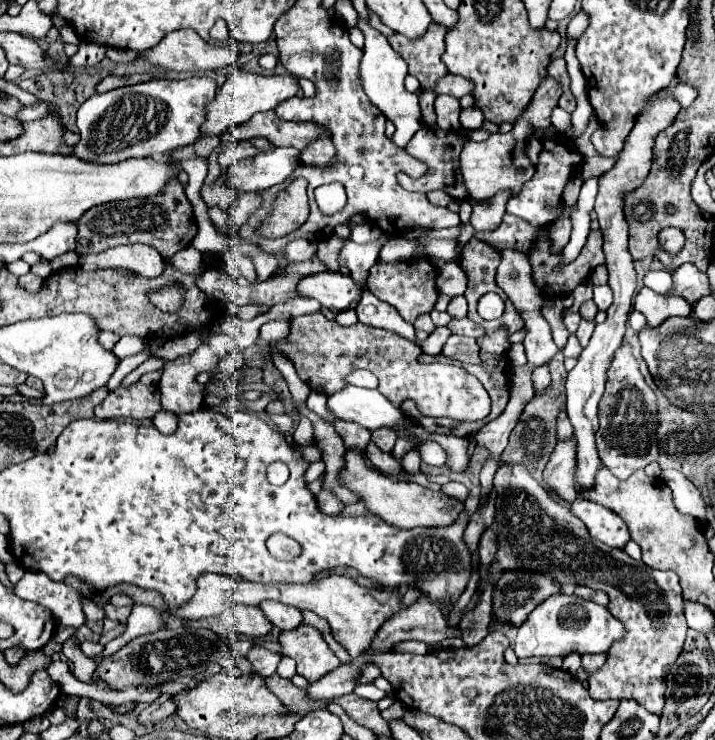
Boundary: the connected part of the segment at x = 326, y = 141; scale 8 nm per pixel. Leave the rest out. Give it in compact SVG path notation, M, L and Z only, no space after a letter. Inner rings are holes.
M322 136L322 140L316 140L314 144L310 144L310 148L300 152L300 160L316 166L328 166L334 158L334 152L336 150L332 144L332 136Z

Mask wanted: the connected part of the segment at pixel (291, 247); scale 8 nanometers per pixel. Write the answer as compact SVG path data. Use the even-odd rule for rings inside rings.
M294 240L284 250L284 258L288 258L290 262L304 262L314 256L316 256L316 242L310 240Z

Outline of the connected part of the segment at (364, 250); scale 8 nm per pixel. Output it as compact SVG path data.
M382 234L378 240L368 242L368 244L356 244L356 242L346 242L342 248L344 252L340 254L340 264L350 268L350 276L362 286L362 282L368 278L368 268L378 262L382 246L388 242L390 236Z

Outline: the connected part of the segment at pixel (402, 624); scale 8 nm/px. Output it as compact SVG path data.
M420 596L412 606L404 606L390 622L386 622L374 636L376 652L384 652L402 640L422 640L428 644L462 634L460 628L446 624L440 608L426 596Z

